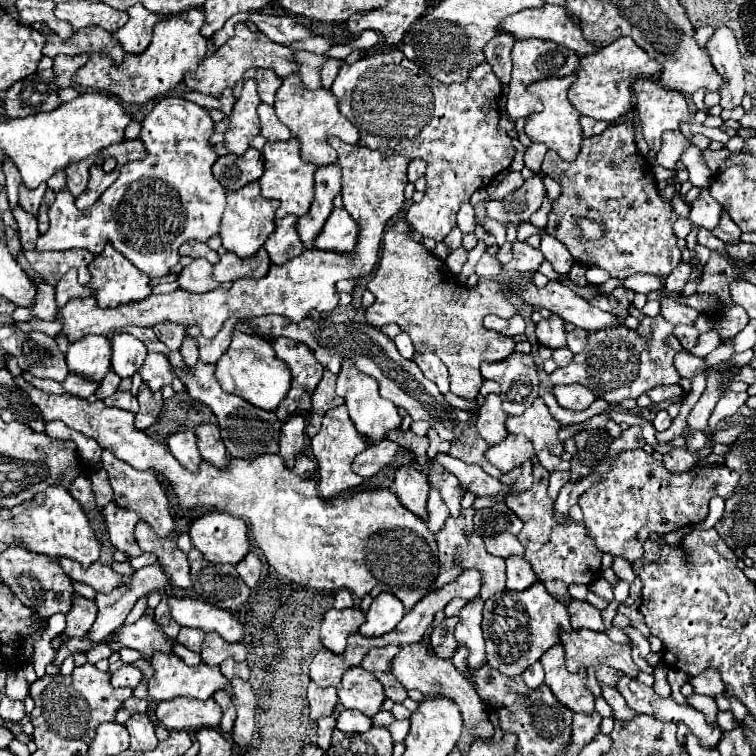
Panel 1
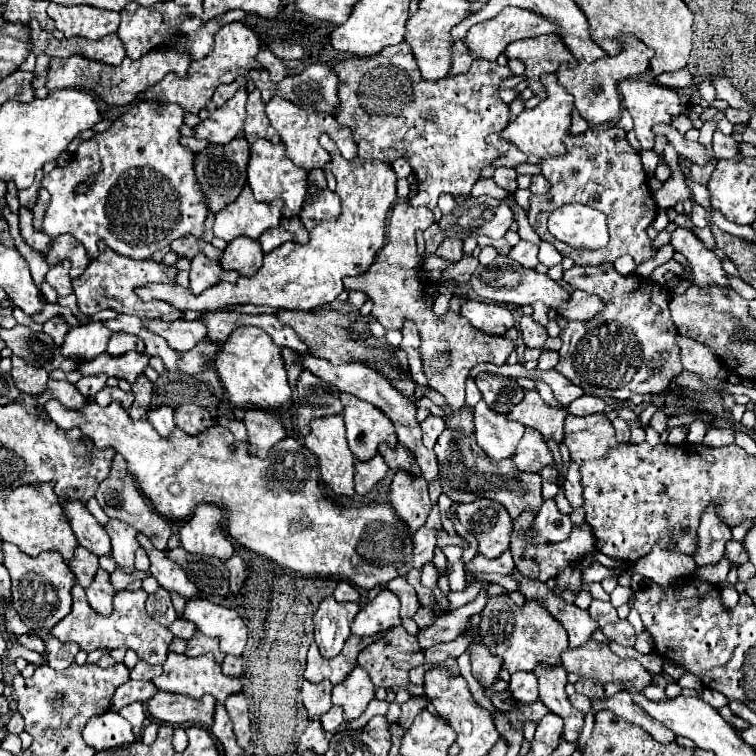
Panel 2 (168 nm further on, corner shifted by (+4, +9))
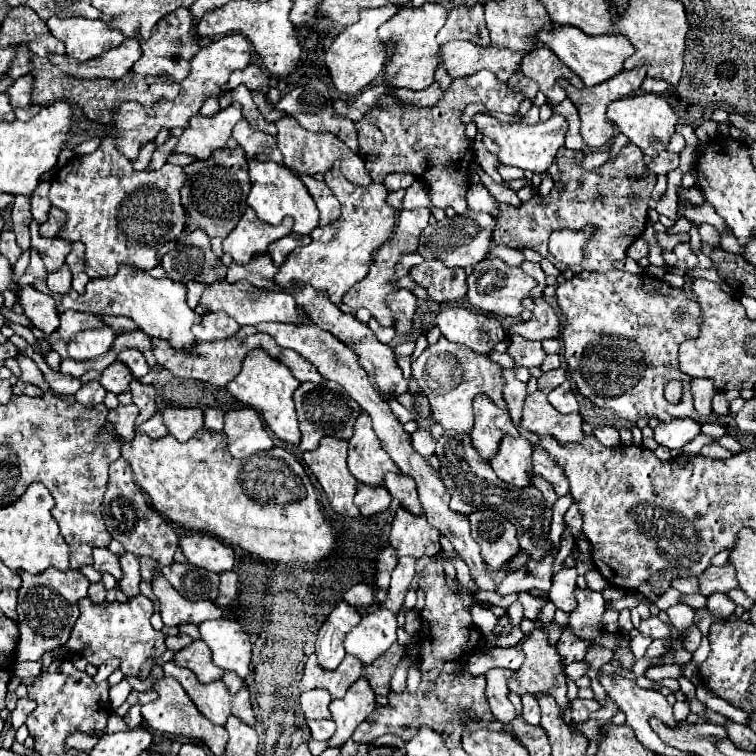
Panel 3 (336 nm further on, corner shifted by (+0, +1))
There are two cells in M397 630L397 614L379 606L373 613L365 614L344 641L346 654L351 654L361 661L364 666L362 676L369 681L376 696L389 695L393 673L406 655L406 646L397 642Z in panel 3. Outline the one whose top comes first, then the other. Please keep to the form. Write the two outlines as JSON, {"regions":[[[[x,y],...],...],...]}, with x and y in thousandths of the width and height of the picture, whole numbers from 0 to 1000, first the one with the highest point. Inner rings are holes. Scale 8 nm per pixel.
{"regions":[[[[501,802],[493,811],[483,812],[459,839],[456,862],[472,869],[480,881],[489,880],[525,849],[525,833],[525,812]]],[[[522,849],[497,874],[481,881],[479,894],[488,901],[497,921],[515,919],[517,897],[536,866],[537,854]]]]}

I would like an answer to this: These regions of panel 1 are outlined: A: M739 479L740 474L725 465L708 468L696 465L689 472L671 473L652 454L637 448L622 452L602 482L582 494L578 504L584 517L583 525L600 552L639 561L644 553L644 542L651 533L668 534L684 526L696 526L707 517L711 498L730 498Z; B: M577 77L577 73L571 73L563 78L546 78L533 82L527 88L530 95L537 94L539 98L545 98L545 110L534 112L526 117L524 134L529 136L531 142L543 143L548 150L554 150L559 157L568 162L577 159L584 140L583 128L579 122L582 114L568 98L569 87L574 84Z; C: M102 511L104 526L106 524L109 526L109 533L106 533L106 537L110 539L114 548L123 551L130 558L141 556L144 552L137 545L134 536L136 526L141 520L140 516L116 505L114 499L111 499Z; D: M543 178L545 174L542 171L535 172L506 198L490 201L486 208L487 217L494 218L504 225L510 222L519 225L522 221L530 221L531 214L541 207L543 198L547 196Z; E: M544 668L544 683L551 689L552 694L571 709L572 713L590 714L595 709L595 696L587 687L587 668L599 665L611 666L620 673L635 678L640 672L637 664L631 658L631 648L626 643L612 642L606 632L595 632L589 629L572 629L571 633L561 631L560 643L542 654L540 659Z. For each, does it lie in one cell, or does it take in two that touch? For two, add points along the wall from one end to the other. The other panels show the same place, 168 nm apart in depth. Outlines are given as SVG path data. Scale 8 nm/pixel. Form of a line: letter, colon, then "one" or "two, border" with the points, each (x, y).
A: one
B: one
C: one
D: one
E: two, border (559, 643), (564, 649), (565, 665), (572, 672), (576, 672), (582, 667), (585, 669)

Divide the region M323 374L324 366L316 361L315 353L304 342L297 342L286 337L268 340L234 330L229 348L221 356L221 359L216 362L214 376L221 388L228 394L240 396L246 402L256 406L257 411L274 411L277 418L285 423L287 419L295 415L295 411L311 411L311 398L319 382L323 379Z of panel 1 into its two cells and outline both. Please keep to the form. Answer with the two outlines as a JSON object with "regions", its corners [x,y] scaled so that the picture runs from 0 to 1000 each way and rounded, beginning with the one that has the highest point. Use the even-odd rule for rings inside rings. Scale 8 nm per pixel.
{"regions":[[[[316,437],[307,439],[304,458],[286,479],[283,497],[298,519],[317,524],[345,545],[366,542],[372,529],[380,524],[386,504],[382,485],[366,474],[357,450]]],[[[366,446],[357,450],[357,455],[366,474],[382,485],[386,497],[380,524],[372,529],[366,542],[362,542],[366,553],[377,560],[390,549],[390,544],[411,544],[411,526],[427,501],[429,484],[418,478],[417,467],[402,452]]]]}

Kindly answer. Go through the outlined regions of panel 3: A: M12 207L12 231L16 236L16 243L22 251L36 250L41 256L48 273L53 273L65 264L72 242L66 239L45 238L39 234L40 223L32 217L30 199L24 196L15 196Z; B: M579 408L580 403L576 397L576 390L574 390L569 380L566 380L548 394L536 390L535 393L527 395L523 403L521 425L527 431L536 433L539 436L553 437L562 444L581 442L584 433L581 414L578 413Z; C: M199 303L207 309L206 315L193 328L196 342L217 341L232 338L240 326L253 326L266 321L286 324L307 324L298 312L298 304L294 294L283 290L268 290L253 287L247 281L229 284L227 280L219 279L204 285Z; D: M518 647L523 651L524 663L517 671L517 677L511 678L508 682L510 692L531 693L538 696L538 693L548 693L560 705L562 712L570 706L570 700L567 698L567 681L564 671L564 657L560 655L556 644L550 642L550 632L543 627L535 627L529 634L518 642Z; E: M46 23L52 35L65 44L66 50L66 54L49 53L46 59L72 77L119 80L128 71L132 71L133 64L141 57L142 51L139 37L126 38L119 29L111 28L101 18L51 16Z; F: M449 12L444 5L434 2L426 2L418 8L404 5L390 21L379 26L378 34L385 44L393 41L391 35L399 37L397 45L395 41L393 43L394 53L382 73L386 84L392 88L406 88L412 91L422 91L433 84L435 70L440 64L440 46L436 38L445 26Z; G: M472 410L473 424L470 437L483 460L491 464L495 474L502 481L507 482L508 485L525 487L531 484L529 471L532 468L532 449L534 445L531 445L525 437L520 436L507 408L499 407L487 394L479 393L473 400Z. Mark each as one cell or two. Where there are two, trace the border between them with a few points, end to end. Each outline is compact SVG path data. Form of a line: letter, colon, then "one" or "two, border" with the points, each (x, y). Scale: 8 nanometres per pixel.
A: two, border (33, 218), (28, 225), (31, 248)
B: two, border (547, 394), (548, 402), (558, 412), (577, 412)
C: two, border (208, 312), (226, 312), (240, 325)
D: one
E: two, border (125, 37), (117, 46), (109, 48), (92, 58), (82, 61), (66, 55)
F: one
G: two, border (519, 436), (506, 434), (498, 442), (497, 449), (488, 461)

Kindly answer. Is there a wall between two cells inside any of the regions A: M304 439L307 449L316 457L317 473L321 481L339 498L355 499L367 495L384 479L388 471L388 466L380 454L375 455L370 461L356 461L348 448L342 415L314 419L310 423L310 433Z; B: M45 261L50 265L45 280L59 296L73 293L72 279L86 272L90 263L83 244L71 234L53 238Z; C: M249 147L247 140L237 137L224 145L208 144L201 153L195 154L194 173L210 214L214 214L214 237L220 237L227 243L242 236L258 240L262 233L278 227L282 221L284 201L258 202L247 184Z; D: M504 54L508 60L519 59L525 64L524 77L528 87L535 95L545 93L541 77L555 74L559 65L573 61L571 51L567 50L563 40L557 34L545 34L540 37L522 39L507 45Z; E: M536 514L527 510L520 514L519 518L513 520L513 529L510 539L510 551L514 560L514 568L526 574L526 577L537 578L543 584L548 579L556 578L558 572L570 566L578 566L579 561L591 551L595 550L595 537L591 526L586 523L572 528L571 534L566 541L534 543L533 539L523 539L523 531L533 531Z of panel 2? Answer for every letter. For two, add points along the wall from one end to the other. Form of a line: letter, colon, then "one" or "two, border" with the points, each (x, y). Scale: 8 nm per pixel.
A: two, border (356, 461), (353, 466), (353, 492), (356, 496)
B: two, border (50, 266), (66, 259), (70, 263), (69, 275), (72, 278)
C: two, border (246, 183), (231, 203), (213, 213)
D: one
E: one

